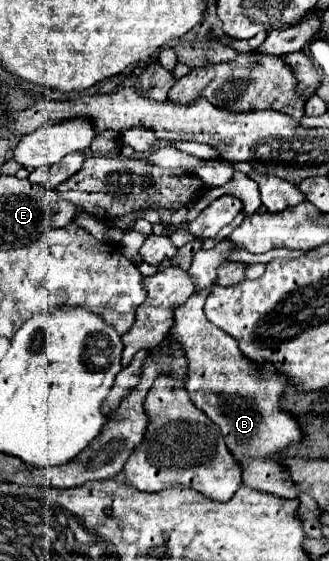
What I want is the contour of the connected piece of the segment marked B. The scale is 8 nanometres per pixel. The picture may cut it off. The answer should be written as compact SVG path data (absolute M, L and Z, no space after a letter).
M210 289L192 294L182 306L174 308L174 326L168 332L168 338L182 346L188 360L186 392L192 402L216 422L228 450L238 462L244 458L272 458L288 448L288 444L302 440L296 420L278 408L286 382L268 366L256 366L244 358L236 340L204 316L202 308Z

